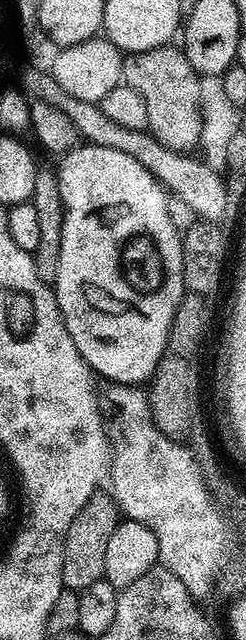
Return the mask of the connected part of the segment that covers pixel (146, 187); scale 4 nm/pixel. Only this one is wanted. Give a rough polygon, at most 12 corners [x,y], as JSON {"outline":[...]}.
{"outline":[[93,146],[56,168],[54,297],[106,382],[142,386],[188,291],[167,189]]}

